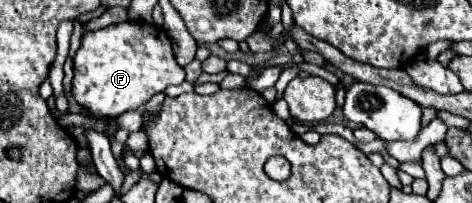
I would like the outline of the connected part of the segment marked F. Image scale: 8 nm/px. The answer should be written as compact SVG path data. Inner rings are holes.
M126 21L82 35L80 49L74 55L72 95L96 117L118 117L130 109L140 109L168 85L180 85L184 75L164 29L150 23Z

